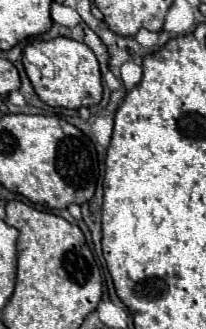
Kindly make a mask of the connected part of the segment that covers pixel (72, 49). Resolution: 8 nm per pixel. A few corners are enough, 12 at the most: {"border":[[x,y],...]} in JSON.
{"border":[[64,36],[25,47],[26,74],[48,106],[102,100],[98,60]]}

